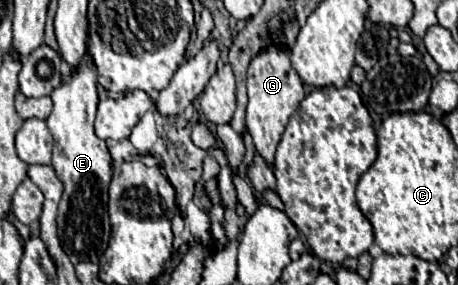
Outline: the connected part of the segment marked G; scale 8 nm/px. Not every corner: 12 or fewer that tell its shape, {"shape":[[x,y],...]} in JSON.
{"shape":[[271,46],[247,70],[247,130],[273,156],[305,98],[289,52]]}

